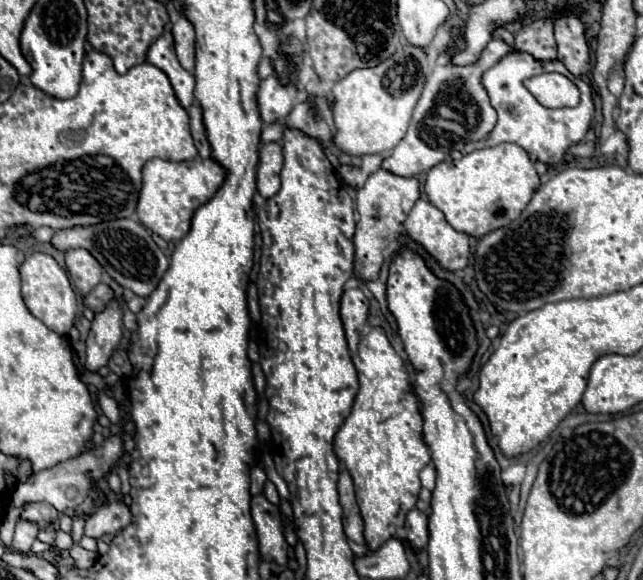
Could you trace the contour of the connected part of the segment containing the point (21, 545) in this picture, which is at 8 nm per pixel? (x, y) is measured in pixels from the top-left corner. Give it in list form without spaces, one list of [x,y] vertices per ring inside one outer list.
[[[17,520],[15,538],[13,538],[13,548],[19,550],[19,552],[31,552],[31,546],[33,546],[33,542],[35,542],[35,538],[37,538],[37,532],[39,532],[39,526],[37,526],[37,524]]]

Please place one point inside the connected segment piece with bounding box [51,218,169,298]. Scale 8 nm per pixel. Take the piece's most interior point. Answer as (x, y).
(125, 249)

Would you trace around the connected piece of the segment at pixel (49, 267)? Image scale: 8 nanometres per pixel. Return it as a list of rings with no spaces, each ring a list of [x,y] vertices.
[[[43,252],[29,254],[21,264],[19,272],[21,272],[21,294],[31,314],[39,318],[53,332],[67,334],[77,314],[77,298],[69,284],[67,272],[59,266],[59,262],[51,254],[43,254]]]

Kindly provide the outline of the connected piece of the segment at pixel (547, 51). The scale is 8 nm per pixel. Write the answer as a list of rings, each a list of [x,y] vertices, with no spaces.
[[[535,20],[515,32],[515,50],[527,52],[535,60],[557,60],[557,44],[551,20]]]

